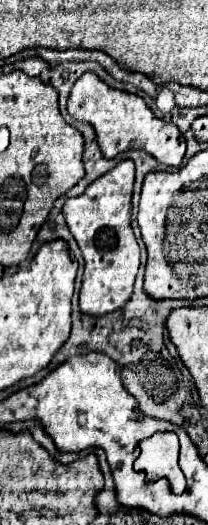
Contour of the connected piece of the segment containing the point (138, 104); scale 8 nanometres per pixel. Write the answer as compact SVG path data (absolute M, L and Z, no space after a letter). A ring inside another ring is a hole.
M85 72L77 78L67 100L67 112L75 120L89 122L95 128L101 152L107 158L115 158L125 150L145 150L165 166L179 166L185 156L185 138L171 122L157 118L141 96L107 86L95 72Z

